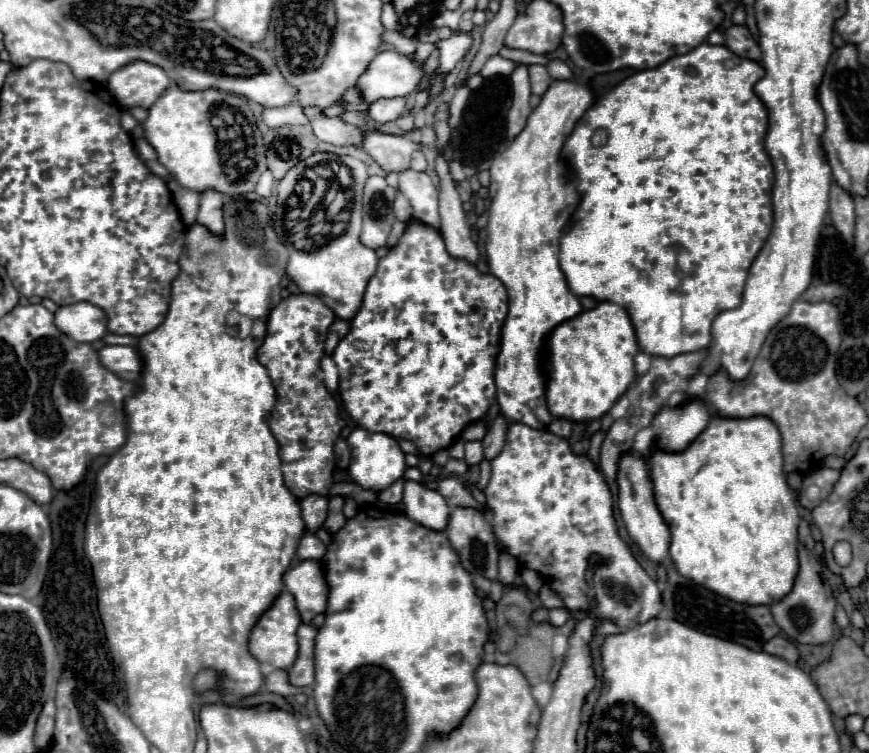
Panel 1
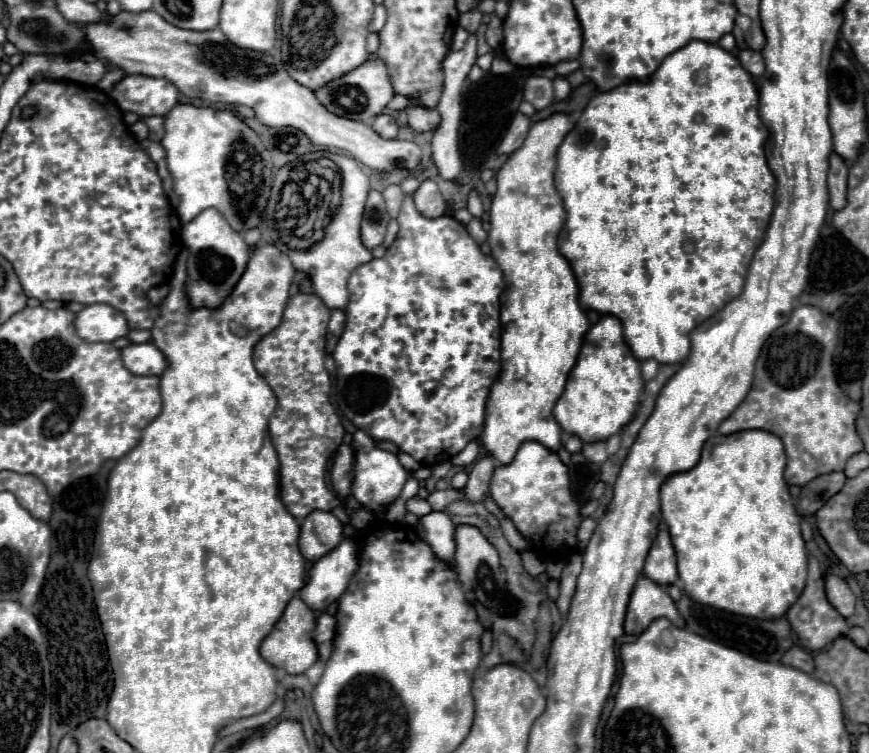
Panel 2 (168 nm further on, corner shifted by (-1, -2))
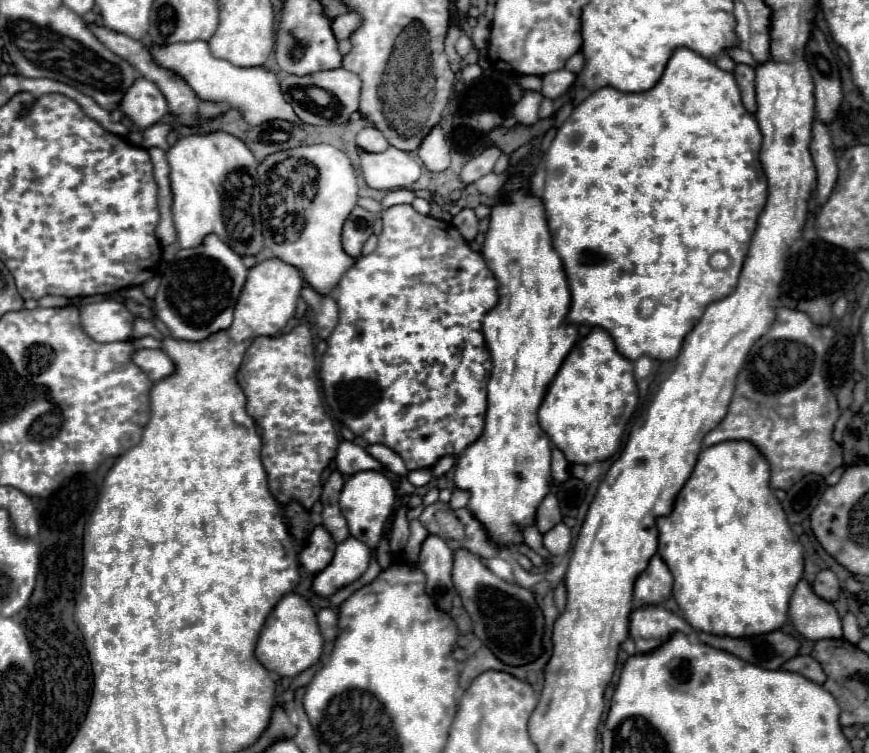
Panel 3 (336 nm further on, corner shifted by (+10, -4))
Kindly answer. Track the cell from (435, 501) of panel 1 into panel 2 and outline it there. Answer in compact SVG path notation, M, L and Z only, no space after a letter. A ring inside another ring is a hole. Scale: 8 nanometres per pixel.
M433 511L425 517L421 517L417 533L419 533L419 539L425 541L441 561L445 561L447 565L453 565L455 527L453 527L449 515Z

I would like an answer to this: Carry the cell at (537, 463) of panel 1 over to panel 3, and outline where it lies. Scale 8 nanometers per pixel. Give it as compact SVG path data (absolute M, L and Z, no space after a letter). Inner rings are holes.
M642 605L642 609L636 607L630 613L630 637L634 639L638 653L656 649L674 631L688 635L694 629L682 617L662 605Z

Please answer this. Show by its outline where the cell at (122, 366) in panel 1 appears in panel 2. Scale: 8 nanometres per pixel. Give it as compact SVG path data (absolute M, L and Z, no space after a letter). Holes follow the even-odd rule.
M133 343L121 349L125 367L135 375L161 375L167 369L165 355L153 343Z

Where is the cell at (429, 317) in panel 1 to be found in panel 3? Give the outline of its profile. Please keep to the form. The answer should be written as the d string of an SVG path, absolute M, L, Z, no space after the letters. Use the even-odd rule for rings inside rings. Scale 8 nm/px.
M394 205L382 213L384 229L378 237L378 247L374 253L366 257L358 257L354 265L346 271L340 279L336 289L336 301L340 309L340 321L334 333L328 337L328 349L322 357L320 365L320 379L326 395L326 403L332 409L332 415L346 425L352 433L364 437L368 443L380 443L390 447L404 459L404 465L412 469L430 469L440 457L444 455L460 455L470 443L474 443L482 429L484 429L484 415L486 415L486 381L490 381L492 361L490 351L486 349L484 333L482 333L482 317L498 303L496 293L496 279L486 267L486 261L480 253L472 251L464 237L458 233L456 227L448 225L446 221L434 219L430 215L420 215L414 211L412 205Z

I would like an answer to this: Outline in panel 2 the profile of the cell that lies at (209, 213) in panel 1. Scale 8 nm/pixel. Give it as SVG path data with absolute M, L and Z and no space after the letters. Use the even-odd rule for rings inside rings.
M213 209L203 211L201 215L197 215L197 219L193 219L193 223L183 225L181 239L183 239L183 245L189 249L187 279L185 279L185 293L189 299L189 307L219 309L225 303L225 299L233 293L251 257L251 251L245 239L241 237L241 233L229 227L229 223L219 211L213 211Z

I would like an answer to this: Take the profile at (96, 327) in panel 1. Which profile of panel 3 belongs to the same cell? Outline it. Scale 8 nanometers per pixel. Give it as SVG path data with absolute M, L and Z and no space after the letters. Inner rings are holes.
M94 301L80 309L80 323L88 337L98 343L130 341L134 315L116 301Z

